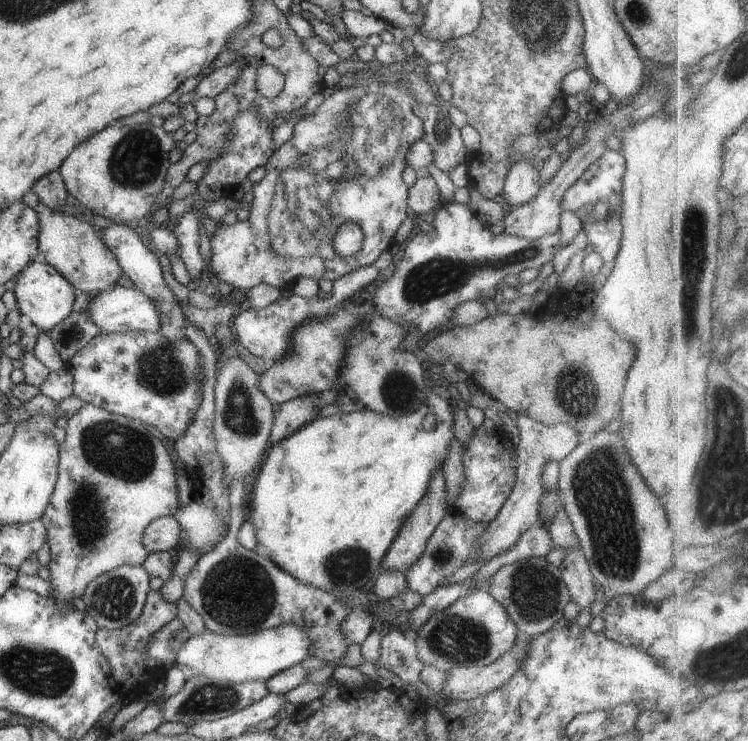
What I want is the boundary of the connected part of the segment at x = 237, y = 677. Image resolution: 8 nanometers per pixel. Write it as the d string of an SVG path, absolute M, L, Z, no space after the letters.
M283 624L275 629L262 629L247 635L221 635L206 629L196 636L191 635L175 654L176 666L190 668L194 674L199 674L209 679L220 679L229 683L243 683L244 681L267 681L280 671L298 665L302 660L311 655L312 639L307 632L293 624Z

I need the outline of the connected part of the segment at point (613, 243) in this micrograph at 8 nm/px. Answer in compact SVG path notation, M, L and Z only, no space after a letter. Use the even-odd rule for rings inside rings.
M608 214L604 221L582 222L582 228L586 230L589 248L598 252L603 262L613 261L620 248L623 226L619 220L613 217L614 215Z

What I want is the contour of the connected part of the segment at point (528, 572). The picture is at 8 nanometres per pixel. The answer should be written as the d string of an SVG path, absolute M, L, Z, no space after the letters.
M530 557L501 566L498 572L489 578L486 589L504 606L512 622L515 622L518 632L531 637L550 630L563 617L563 608L571 601L560 569L552 565L545 557Z

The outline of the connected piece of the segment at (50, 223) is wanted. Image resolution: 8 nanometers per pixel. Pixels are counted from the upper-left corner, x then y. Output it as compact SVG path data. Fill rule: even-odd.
M44 203L33 208L39 218L38 246L44 260L53 266L76 289L90 292L104 292L116 286L123 274L114 253L103 239L100 228L80 221L66 210L51 209Z

